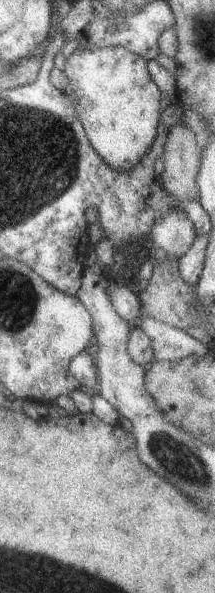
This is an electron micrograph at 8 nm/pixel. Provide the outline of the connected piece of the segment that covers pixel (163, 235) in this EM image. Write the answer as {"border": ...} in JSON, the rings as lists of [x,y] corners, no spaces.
{"border":[[[181,210],[170,211],[163,219],[158,219],[149,230],[152,250],[160,249],[166,256],[179,259],[196,238],[193,224]]]}

